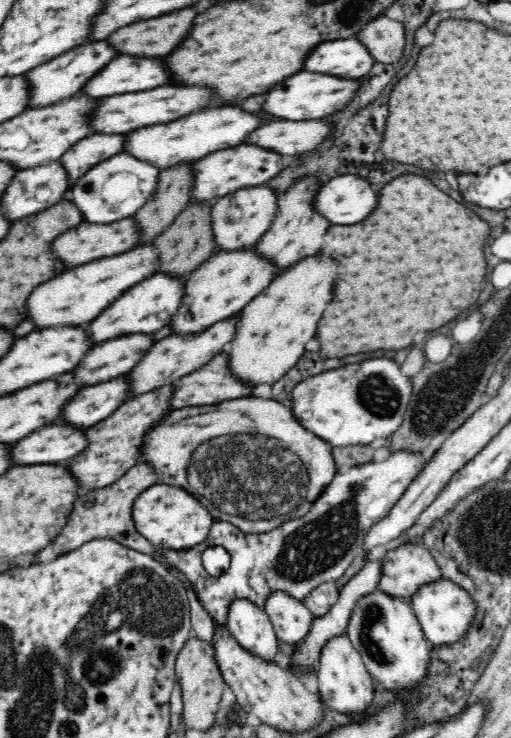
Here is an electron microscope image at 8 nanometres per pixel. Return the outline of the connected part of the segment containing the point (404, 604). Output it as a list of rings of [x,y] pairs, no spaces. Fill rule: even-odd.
[[[380,590],[372,591],[359,598],[352,609],[345,635],[351,640],[373,680],[384,689],[412,693],[423,682],[429,671],[431,642],[424,636],[421,624],[410,603],[402,597],[393,597]]]

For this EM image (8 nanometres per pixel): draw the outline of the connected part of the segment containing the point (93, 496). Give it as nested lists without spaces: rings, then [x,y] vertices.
[[[136,464],[132,470],[128,470],[112,486],[106,486],[102,490],[92,490],[88,494],[78,496],[76,502],[74,502],[74,508],[72,508],[72,512],[68,516],[66,528],[62,528],[62,532],[52,542],[52,550],[56,554],[64,554],[64,552],[70,552],[74,548],[80,548],[84,542],[90,542],[98,538],[112,538],[112,540],[118,540],[120,544],[126,544],[128,548],[152,554],[154,552],[152,544],[146,538],[142,538],[136,532],[136,528],[134,528],[134,522],[132,522],[132,500],[136,500],[138,494],[144,492],[144,488],[148,488],[152,484],[158,484],[158,480],[160,480],[158,474],[150,466]]]

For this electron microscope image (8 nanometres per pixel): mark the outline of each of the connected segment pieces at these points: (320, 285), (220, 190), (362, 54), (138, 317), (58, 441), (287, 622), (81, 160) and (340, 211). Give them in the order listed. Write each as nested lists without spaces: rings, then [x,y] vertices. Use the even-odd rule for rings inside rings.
[[[306,258],[296,266],[292,266],[290,270],[286,270],[284,274],[276,275],[275,279],[239,312],[241,318],[237,324],[237,331],[228,344],[231,347],[229,369],[233,372],[233,376],[237,376],[244,384],[257,387],[260,384],[273,385],[274,382],[278,382],[300,360],[306,342],[314,338],[318,320],[324,308],[328,306],[328,302],[332,300],[332,284],[334,284],[332,278],[334,268],[312,266],[314,262],[316,258]]]
[[[242,144],[227,149],[218,149],[216,152],[204,156],[193,164],[193,187],[190,200],[193,204],[210,202],[228,196],[228,194],[248,186],[258,186],[273,179],[286,168],[285,156],[266,150],[261,146]]]
[[[352,36],[318,44],[305,58],[302,70],[340,78],[361,78],[370,72],[375,62],[369,50]]]
[[[156,272],[128,287],[108,308],[86,324],[87,334],[94,345],[124,334],[152,334],[170,324],[185,296],[186,276],[169,276]]]
[[[46,426],[30,436],[22,438],[12,452],[14,464],[56,464],[80,454],[86,448],[86,438],[82,430],[72,426]]]
[[[272,591],[262,607],[279,640],[288,644],[300,644],[315,617],[303,601],[284,591]]]
[[[92,132],[86,138],[78,140],[61,157],[59,162],[68,175],[68,192],[90,168],[99,162],[123,152],[124,136],[120,134],[96,134]]]
[[[344,174],[336,176],[322,185],[314,197],[315,210],[322,212],[332,224],[356,224],[360,220],[364,220],[378,204],[378,194],[370,188],[370,184],[360,178],[358,174]]]

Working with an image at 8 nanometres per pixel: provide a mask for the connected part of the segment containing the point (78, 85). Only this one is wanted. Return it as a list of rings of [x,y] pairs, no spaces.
[[[88,41],[82,45],[75,46],[60,56],[38,65],[36,68],[25,73],[26,81],[30,85],[29,108],[40,108],[40,106],[50,106],[56,102],[62,102],[70,96],[74,96],[78,90],[86,86],[86,82],[100,70],[104,68],[112,58],[116,58],[116,50],[106,42]]]

